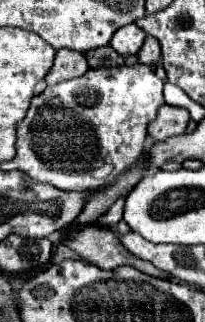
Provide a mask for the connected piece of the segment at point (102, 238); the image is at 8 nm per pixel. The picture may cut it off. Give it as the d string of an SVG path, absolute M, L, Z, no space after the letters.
M86 225L78 231L70 231L64 239L64 245L74 249L88 263L98 265L100 269L116 269L120 265L132 265L146 275L154 275L160 279L170 279L170 273L156 269L152 263L134 257L118 239L112 229Z

